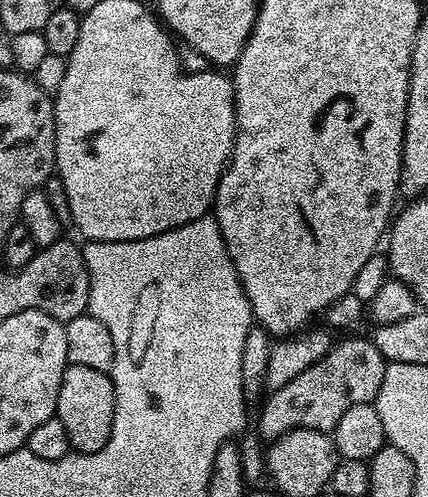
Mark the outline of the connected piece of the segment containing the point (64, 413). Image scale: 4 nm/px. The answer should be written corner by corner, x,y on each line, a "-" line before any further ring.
67,365
60,384
56,417
68,432
71,451
80,454
100,452
108,444
114,423
114,380
105,370

